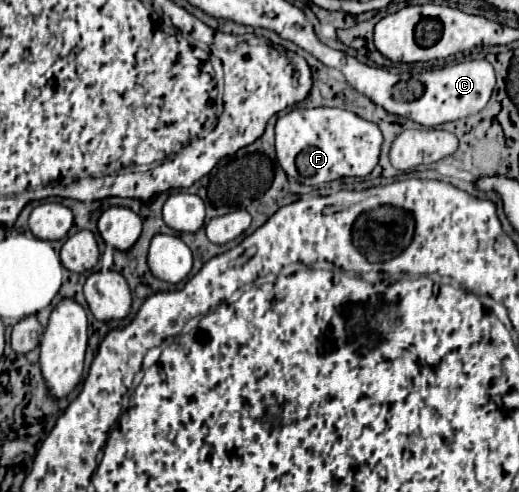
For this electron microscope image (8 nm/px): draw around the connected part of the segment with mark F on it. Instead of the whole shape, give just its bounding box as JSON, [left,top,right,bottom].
[275,108,381,186]

